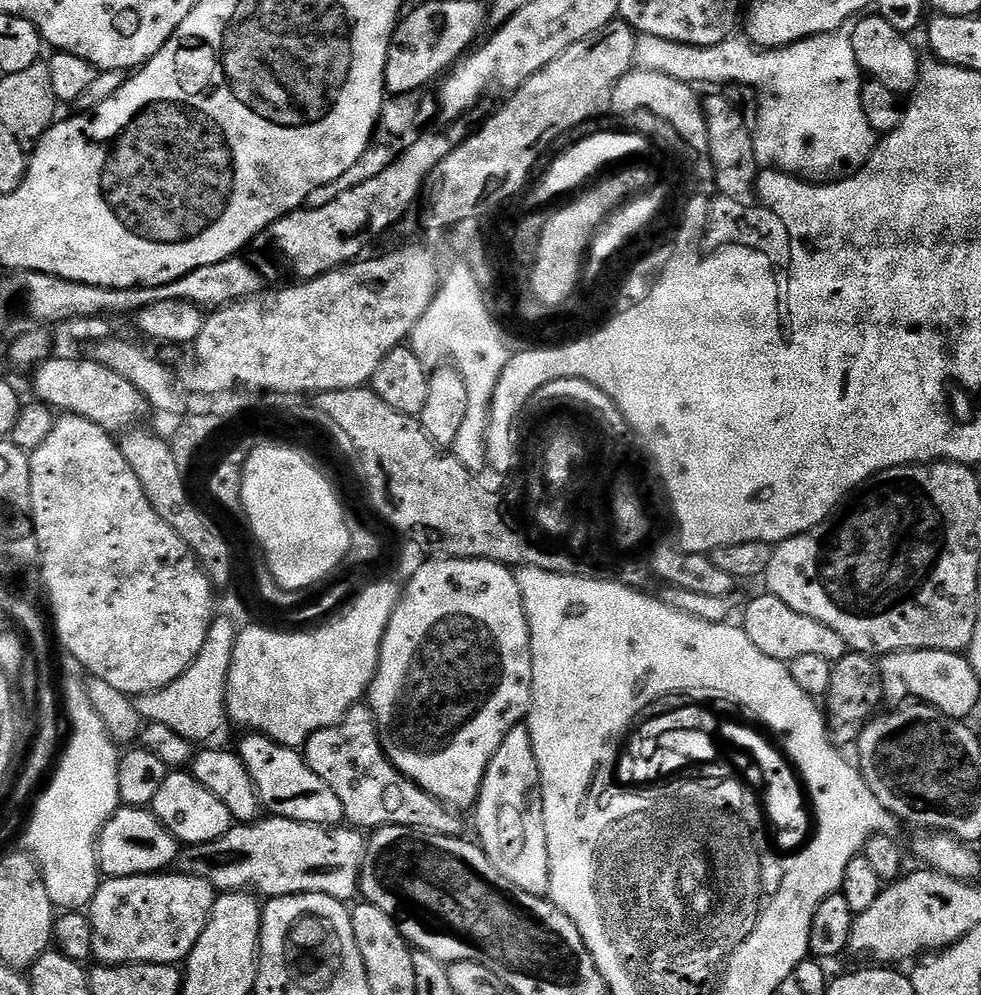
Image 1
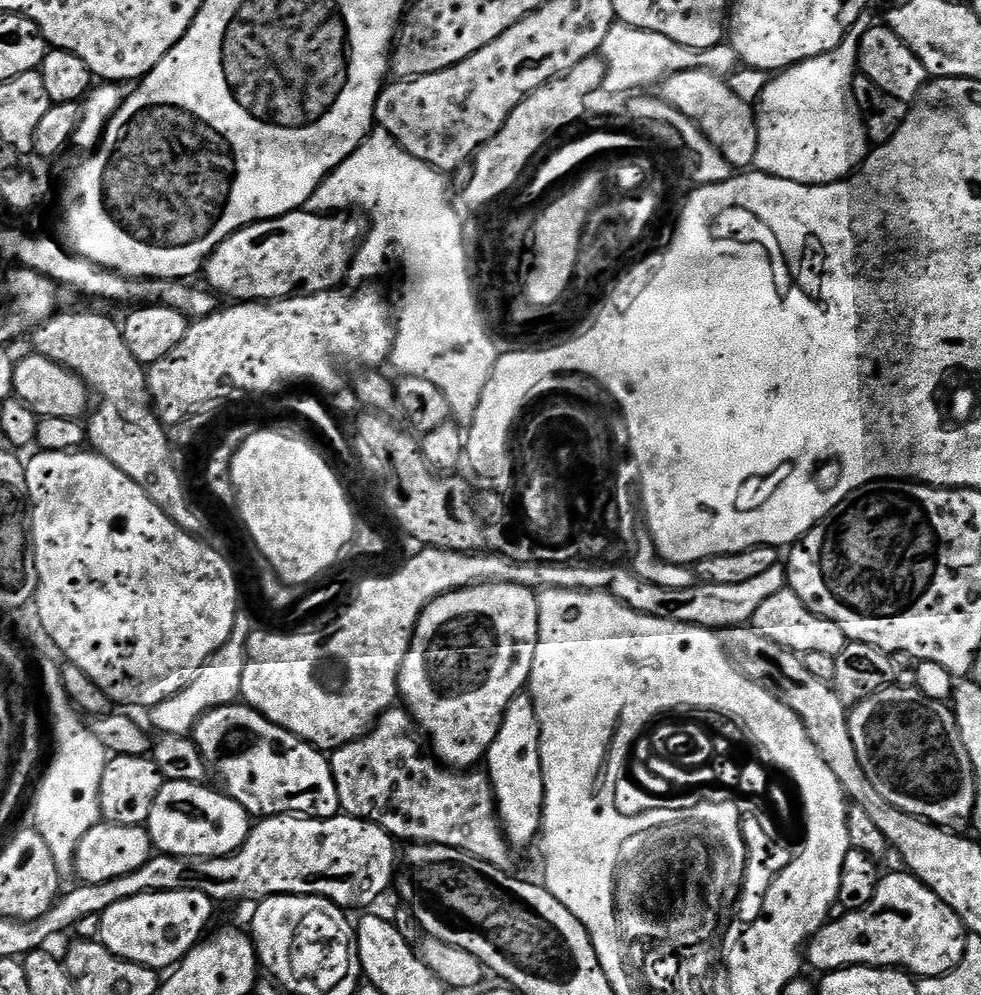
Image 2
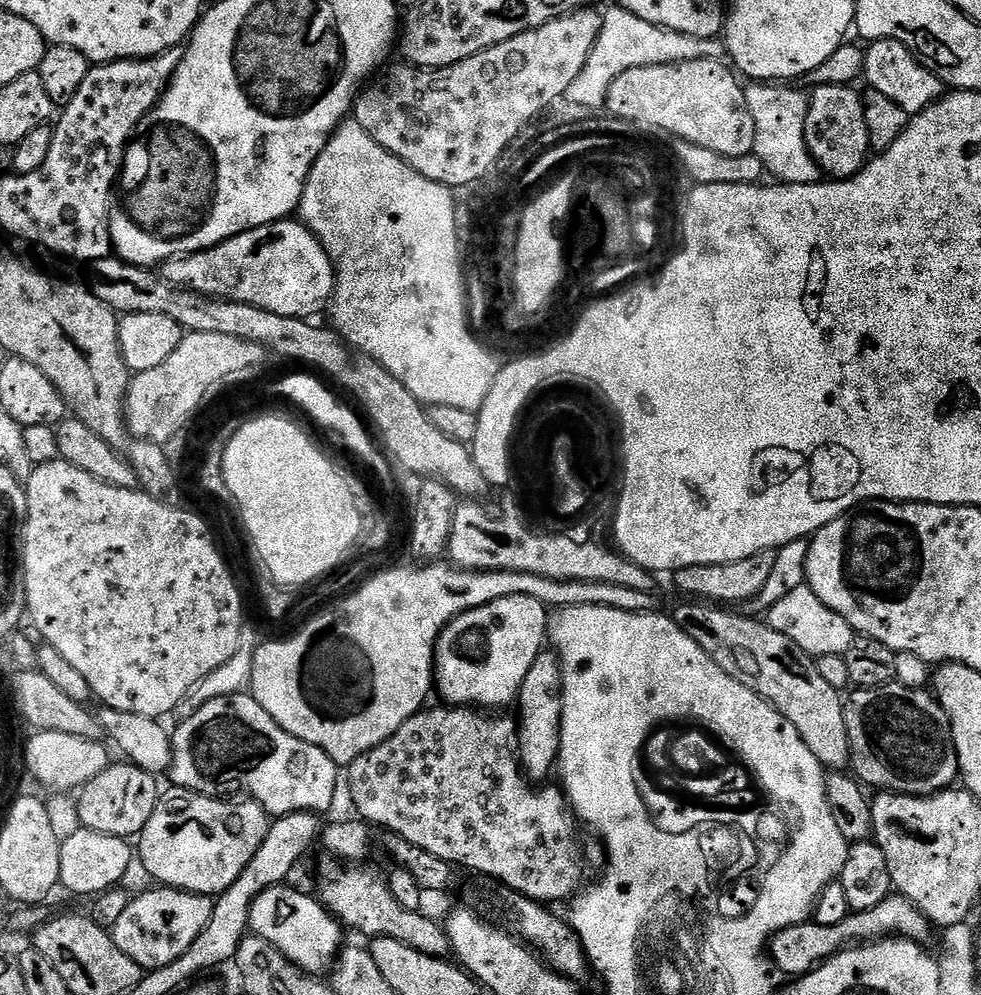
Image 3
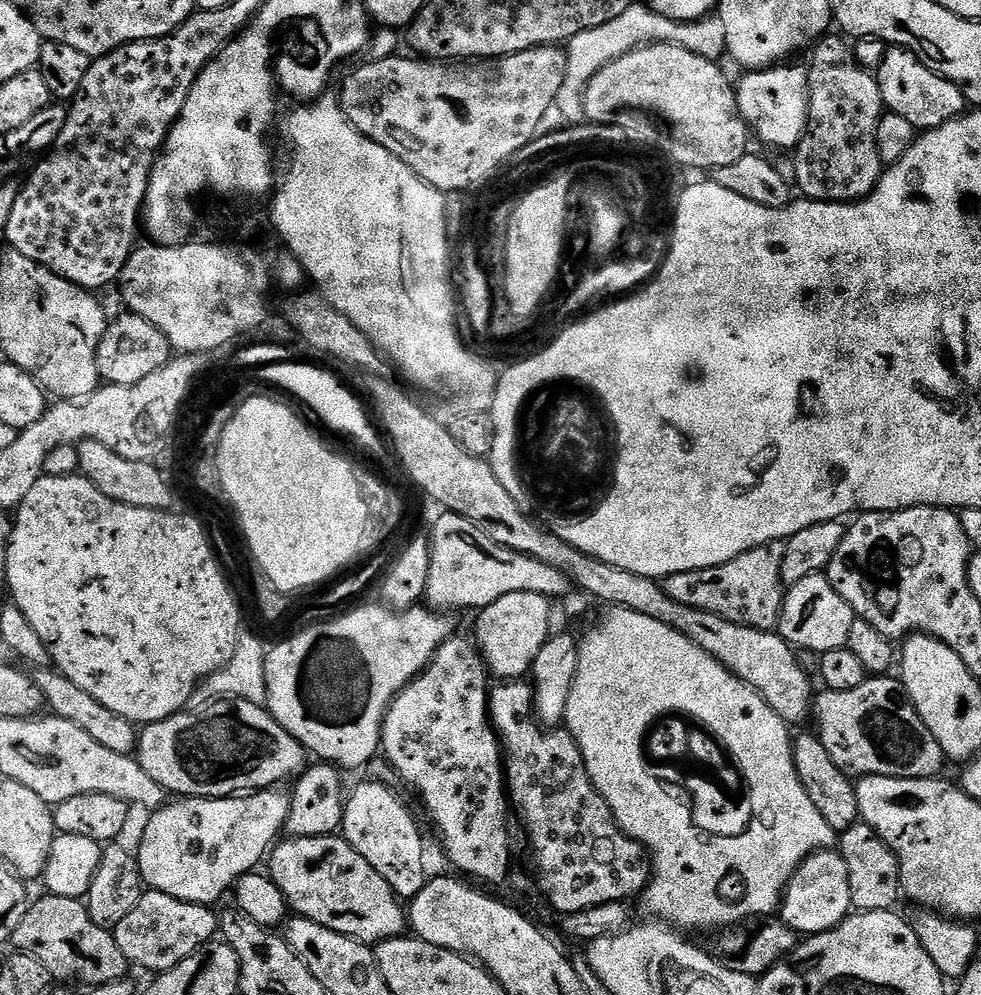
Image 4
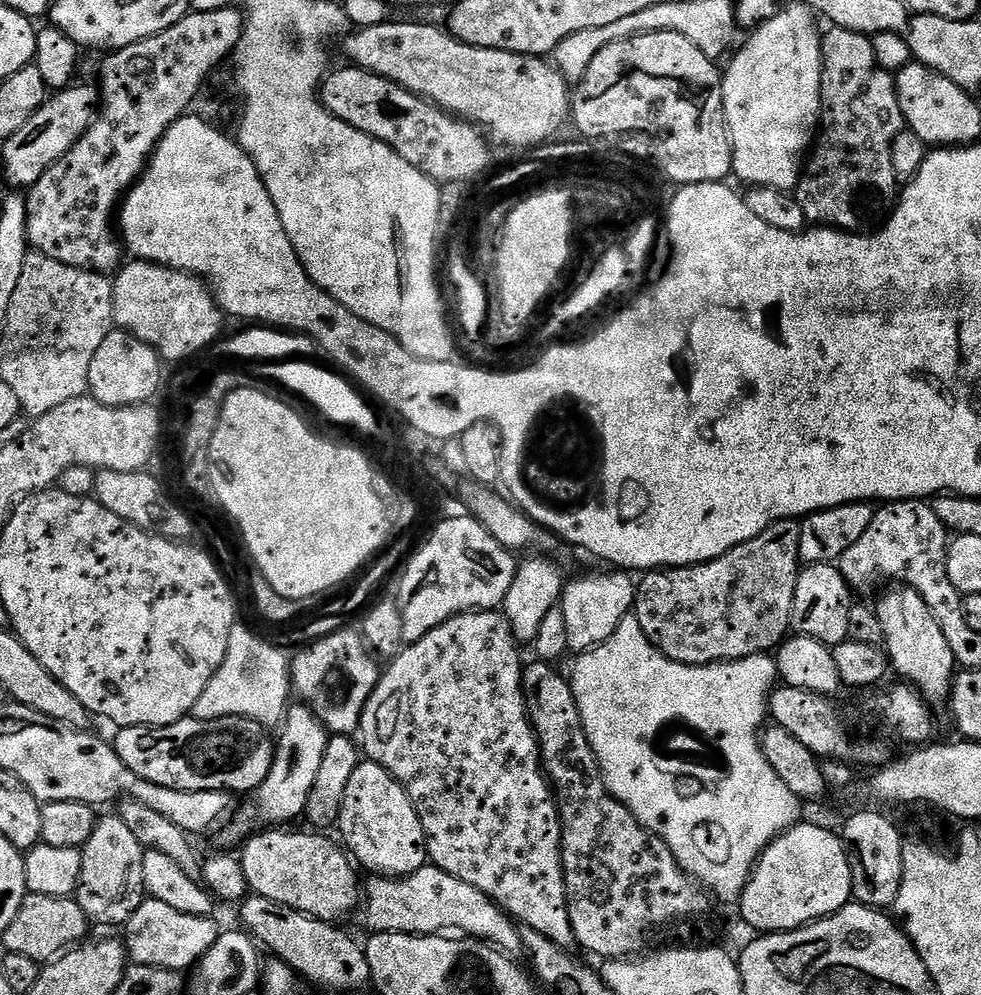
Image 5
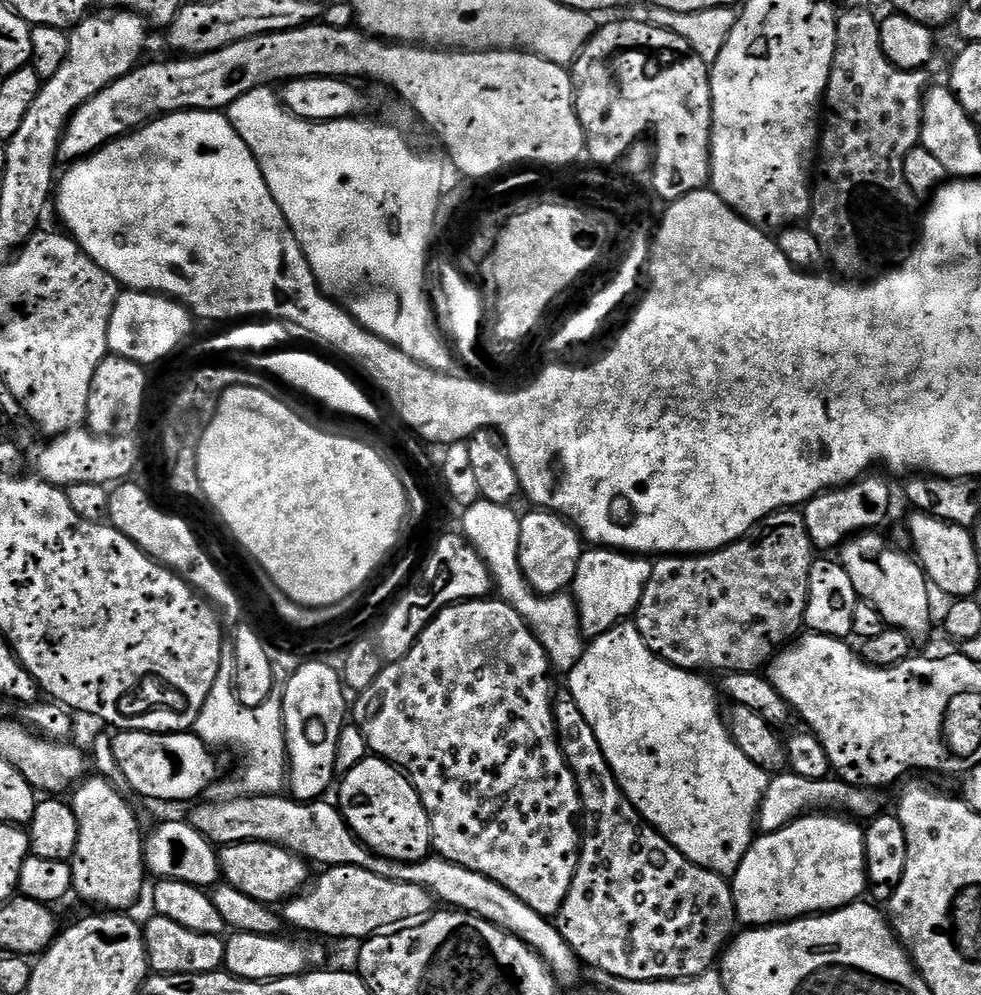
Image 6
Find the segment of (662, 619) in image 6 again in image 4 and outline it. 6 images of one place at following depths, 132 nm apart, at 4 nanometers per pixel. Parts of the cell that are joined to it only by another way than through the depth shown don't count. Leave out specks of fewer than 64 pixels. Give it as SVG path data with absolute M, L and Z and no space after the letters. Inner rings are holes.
M775 540L754 550L746 550L730 558L730 562L722 562L722 566L710 566L706 570L686 570L665 576L662 587L667 596L674 598L674 602L682 606L716 614L718 618L747 628L771 632L779 625L786 591L782 582L783 553L784 541Z

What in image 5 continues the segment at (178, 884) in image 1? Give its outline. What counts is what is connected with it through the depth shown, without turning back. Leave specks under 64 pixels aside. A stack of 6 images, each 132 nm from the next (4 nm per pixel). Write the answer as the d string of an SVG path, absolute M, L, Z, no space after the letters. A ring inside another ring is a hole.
M146 898L140 903L138 910L134 910L128 923L123 925L122 943L131 963L184 972L195 969L206 950L210 950L210 946L214 946L219 938L222 928L214 921L212 916L182 914L182 910L166 906L166 902Z

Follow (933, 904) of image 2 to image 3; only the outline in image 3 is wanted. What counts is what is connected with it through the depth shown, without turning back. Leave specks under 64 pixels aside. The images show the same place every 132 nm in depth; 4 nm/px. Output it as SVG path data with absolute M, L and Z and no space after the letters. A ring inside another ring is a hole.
M889 894L885 900L878 902L878 906L874 906L874 910L852 912L845 920L838 922L838 926L822 926L809 922L798 926L786 926L782 931L775 932L770 938L770 959L775 964L777 973L784 975L785 972L788 978L799 978L857 942L881 938L924 942L928 931L928 919L905 896Z

